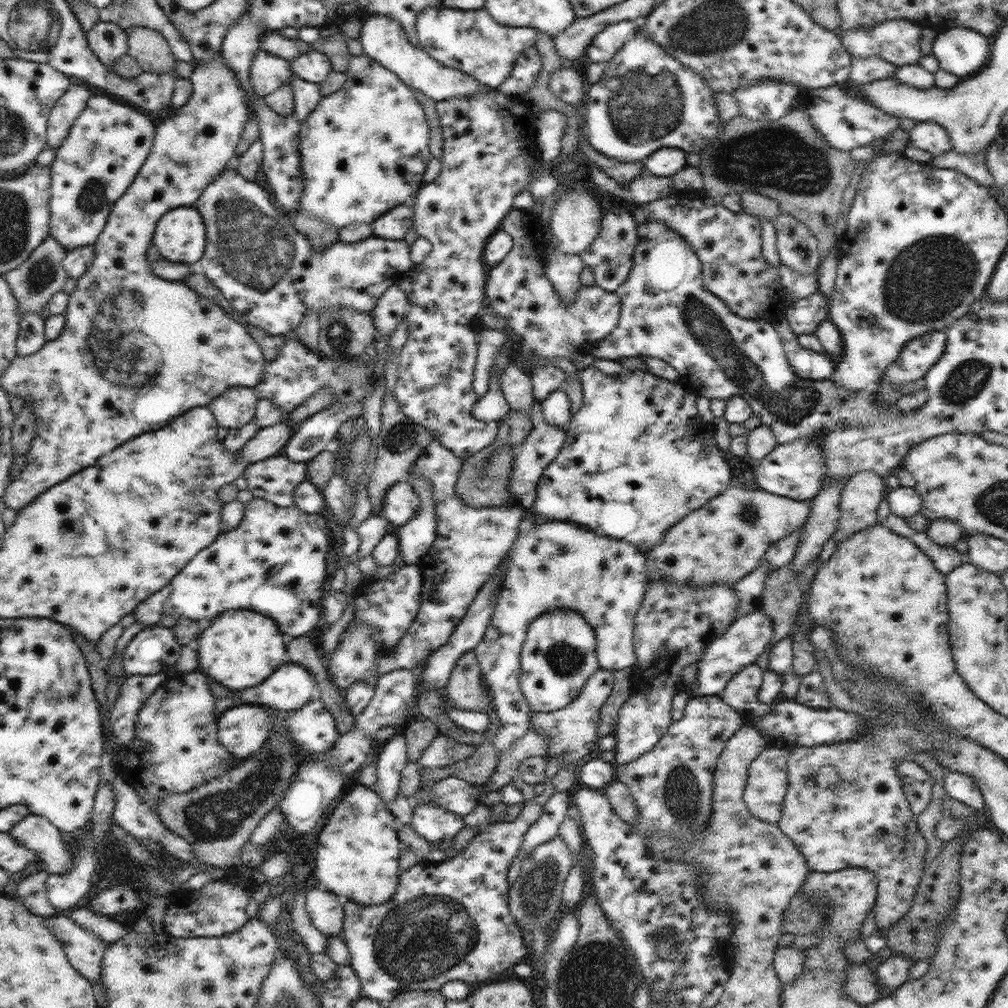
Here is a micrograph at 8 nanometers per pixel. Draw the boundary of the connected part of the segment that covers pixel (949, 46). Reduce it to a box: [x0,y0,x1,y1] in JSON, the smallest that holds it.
[931,27,991,78]

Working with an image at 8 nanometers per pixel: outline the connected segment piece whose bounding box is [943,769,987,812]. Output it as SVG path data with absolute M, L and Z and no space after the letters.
M946 770L943 786L948 795L977 811L986 811L986 803L981 790L975 785L974 779L953 770Z

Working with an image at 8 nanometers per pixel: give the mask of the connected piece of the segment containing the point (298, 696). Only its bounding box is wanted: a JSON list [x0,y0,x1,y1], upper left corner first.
[236,662,317,713]

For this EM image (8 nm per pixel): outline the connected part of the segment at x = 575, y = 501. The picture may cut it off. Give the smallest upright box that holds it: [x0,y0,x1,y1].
[528,364,732,554]

